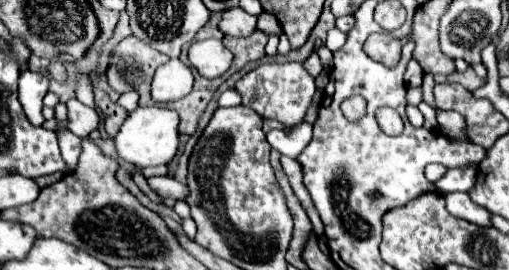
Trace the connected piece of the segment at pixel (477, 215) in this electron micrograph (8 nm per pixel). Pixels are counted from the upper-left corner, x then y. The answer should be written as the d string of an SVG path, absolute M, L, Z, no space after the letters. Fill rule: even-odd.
M450 192L444 198L446 198L448 212L454 214L456 218L464 218L478 226L490 226L490 220L488 220L490 212L486 208L474 204L468 192Z

